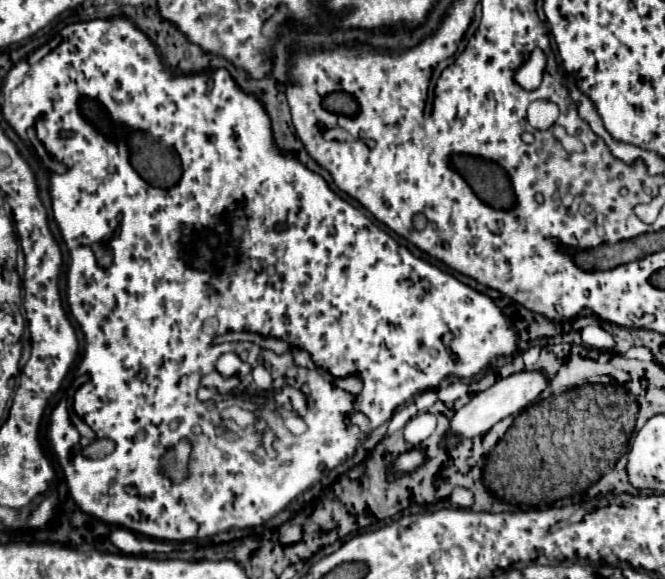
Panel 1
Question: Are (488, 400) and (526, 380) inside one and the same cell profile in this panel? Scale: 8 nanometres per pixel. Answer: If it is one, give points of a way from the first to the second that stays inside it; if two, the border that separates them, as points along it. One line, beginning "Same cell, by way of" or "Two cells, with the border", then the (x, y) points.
Same cell, by way of (507, 390)

